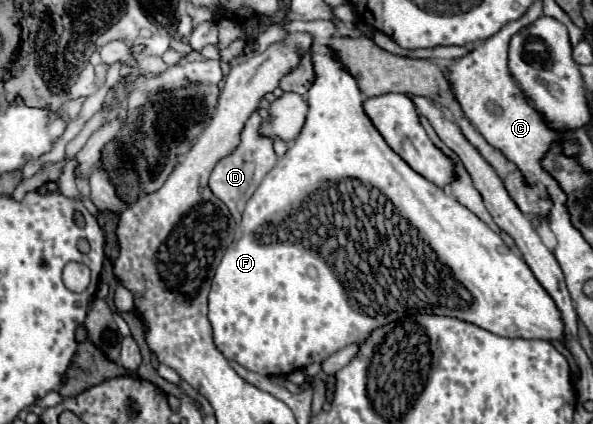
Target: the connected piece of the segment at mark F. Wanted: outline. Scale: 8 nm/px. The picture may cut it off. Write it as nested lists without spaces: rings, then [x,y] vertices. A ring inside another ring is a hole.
[[[312,42],[310,46],[312,64],[314,64],[314,82],[306,94],[308,100],[308,116],[302,128],[302,134],[290,144],[288,152],[278,160],[278,164],[264,176],[258,190],[246,204],[242,214],[242,222],[234,234],[232,244],[226,248],[224,258],[216,270],[210,298],[208,298],[208,320],[212,324],[212,338],[216,348],[226,356],[226,360],[238,362],[246,370],[252,370],[262,376],[280,374],[286,376],[294,370],[302,370],[312,362],[324,362],[334,352],[342,350],[348,344],[364,340],[366,334],[384,326],[386,322],[396,322],[398,318],[408,316],[414,306],[416,314],[440,314],[452,316],[466,322],[472,322],[492,334],[506,338],[526,338],[526,340],[564,340],[564,320],[562,314],[552,300],[552,296],[542,288],[536,280],[524,258],[504,244],[500,234],[492,232],[474,212],[462,206],[454,196],[414,172],[380,136],[380,132],[372,126],[370,118],[366,118],[362,110],[364,96],[358,88],[354,76],[342,66],[336,52],[320,42]]]

